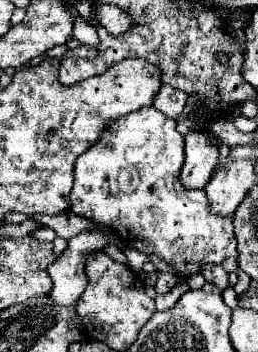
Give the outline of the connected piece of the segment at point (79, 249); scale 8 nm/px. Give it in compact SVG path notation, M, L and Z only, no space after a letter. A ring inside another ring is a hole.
M101 228L95 232L83 232L69 240L67 250L57 256L57 260L47 268L49 278L53 280L51 300L59 306L73 308L87 286L85 260L91 252L101 250L109 244L109 230Z

